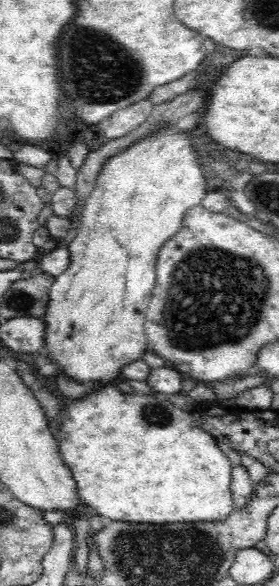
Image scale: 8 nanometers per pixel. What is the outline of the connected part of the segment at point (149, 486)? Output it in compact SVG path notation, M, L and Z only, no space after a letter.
M109 384L86 396L85 400L78 399L62 410L56 438L60 455L77 483L79 499L104 521L218 522L233 513L231 463L217 439L197 424L195 413L182 410L166 399L121 392Z

